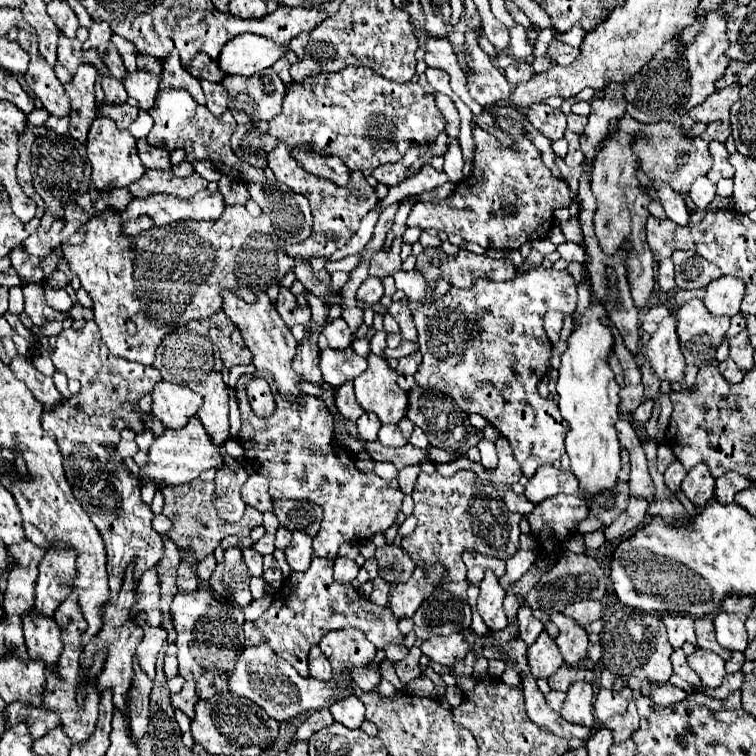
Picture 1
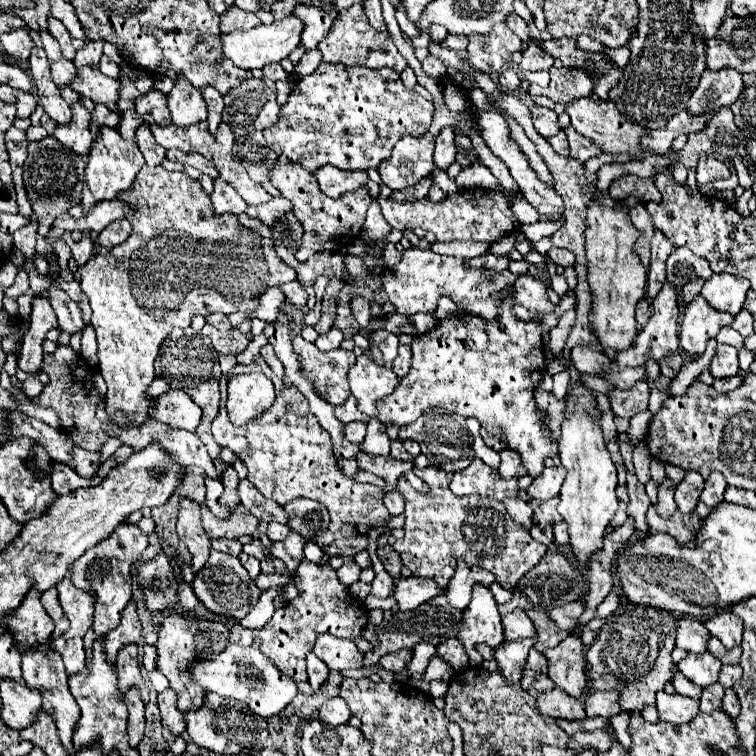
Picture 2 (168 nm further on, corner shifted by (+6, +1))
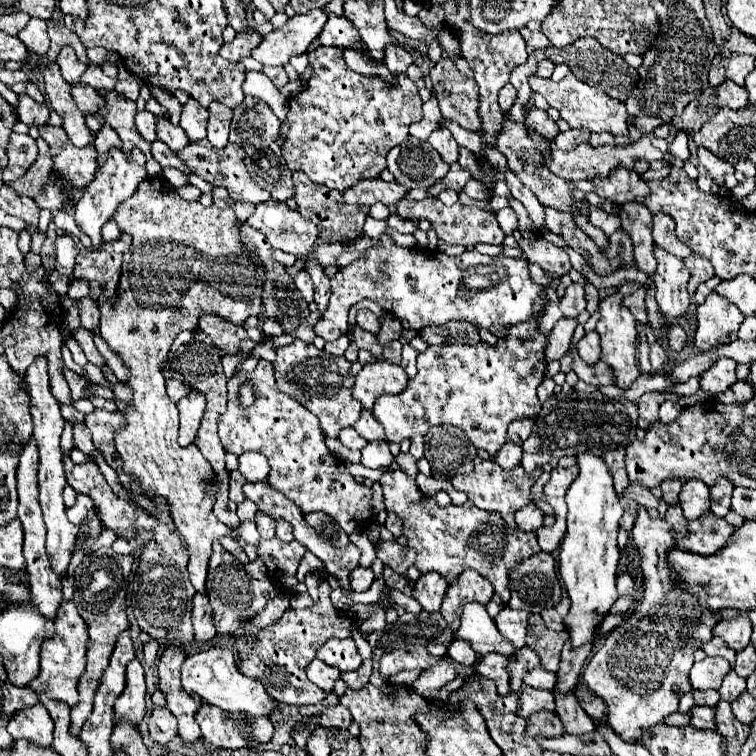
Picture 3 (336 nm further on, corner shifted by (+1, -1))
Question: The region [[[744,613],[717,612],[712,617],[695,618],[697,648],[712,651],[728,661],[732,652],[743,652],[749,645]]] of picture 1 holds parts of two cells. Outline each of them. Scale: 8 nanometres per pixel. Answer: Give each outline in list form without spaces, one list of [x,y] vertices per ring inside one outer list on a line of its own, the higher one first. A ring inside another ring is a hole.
[[[724,610],[712,615],[718,643],[730,652],[743,652],[749,645],[744,613],[726,613]]]
[[[706,616],[695,618],[695,632],[697,648],[712,651],[719,655],[720,658],[724,659],[724,661],[731,659],[732,652],[718,643],[712,617]]]

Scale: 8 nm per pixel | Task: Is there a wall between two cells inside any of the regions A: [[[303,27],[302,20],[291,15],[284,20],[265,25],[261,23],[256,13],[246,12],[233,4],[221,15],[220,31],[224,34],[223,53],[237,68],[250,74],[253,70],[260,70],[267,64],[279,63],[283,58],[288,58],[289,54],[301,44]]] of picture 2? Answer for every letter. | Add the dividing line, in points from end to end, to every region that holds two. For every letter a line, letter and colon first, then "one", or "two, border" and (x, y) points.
A: two, border (260, 23), (253, 27), (232, 31), (224, 35)

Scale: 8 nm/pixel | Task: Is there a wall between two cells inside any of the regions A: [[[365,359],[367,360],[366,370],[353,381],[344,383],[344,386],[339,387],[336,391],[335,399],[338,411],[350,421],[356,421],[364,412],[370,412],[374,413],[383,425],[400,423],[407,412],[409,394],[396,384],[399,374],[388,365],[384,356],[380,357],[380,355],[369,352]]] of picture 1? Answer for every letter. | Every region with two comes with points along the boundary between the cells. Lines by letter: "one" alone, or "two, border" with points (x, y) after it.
A: two, border (353, 381), (355, 398), (365, 411)

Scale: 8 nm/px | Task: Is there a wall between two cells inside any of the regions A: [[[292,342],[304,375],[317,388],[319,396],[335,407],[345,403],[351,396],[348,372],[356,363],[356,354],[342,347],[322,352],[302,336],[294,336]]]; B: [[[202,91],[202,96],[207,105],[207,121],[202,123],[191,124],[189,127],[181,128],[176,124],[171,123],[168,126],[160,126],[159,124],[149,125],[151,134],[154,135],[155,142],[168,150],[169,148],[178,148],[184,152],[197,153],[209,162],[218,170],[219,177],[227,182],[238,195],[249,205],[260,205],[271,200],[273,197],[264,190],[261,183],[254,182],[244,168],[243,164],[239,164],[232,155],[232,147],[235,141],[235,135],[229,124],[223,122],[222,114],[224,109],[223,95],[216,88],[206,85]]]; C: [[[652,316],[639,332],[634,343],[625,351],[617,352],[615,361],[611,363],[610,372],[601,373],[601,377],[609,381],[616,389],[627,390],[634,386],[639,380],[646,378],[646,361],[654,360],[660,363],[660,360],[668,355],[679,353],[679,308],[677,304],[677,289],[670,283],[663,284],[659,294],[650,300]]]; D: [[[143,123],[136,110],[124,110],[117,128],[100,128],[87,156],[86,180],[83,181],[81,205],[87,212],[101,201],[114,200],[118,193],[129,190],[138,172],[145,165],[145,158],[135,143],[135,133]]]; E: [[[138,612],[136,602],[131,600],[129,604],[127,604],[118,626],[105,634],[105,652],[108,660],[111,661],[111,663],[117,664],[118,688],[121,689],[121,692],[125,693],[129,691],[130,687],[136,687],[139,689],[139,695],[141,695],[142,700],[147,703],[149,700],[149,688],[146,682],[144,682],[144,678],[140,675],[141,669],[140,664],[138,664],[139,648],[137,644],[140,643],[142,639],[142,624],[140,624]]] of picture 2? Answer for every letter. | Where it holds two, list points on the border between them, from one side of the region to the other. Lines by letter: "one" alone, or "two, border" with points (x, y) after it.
A: one
B: two, border (222, 120), (215, 132), (211, 132), (208, 129), (207, 121)
C: one
D: two, border (114, 129), (126, 139), (134, 141)
E: two, border (137, 643), (130, 642), (124, 645), (117, 652), (115, 662)

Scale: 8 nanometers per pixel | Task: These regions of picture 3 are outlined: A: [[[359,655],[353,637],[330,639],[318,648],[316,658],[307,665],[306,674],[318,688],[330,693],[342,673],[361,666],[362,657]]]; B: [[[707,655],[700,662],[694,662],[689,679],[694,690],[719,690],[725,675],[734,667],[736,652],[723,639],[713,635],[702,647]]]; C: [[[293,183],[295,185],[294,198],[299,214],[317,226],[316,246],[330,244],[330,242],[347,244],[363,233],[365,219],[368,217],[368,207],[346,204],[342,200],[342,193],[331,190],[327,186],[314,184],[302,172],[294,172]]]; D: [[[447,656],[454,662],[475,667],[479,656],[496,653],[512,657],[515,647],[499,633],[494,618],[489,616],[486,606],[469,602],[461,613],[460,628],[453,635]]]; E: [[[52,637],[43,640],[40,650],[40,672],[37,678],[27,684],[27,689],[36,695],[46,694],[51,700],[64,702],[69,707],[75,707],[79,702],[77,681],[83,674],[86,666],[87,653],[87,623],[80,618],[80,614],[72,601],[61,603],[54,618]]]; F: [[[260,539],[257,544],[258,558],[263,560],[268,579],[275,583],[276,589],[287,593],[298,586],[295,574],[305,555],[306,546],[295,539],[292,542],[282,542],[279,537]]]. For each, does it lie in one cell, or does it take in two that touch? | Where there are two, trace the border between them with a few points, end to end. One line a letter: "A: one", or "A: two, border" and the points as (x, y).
A: two, border (316, 658), (329, 665), (333, 665), (342, 672)
B: two, border (707, 657), (722, 657), (731, 668)
C: one
D: two, border (454, 637), (466, 639), (472, 649), (479, 655)
E: one
F: one

